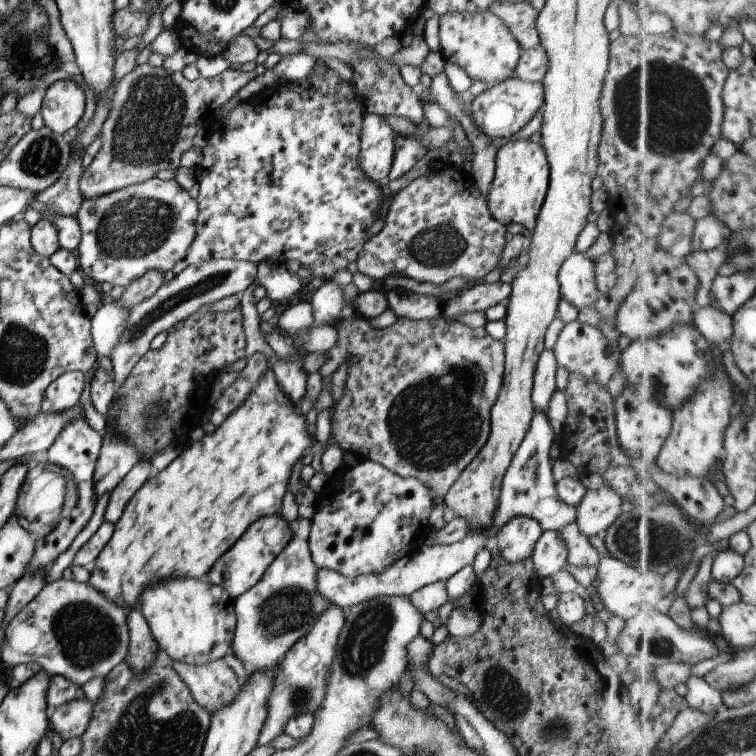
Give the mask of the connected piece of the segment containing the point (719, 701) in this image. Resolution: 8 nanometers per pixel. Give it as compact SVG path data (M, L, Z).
M691 676L686 682L688 693L686 700L689 707L705 712L705 714L715 714L724 704L722 692L713 688L705 677Z

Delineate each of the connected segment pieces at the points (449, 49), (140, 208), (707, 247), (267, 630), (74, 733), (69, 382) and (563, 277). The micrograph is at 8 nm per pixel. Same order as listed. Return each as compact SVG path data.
M450 12L438 18L438 51L444 61L459 66L472 82L483 82L489 88L497 82L510 79L517 66L521 48L511 31L497 16L485 12Z
M153 177L97 198L82 199L75 213L80 230L77 264L83 274L97 284L107 282L112 286L126 287L134 278L140 278L147 270L164 273L187 254L187 249L194 239L197 213L196 199L191 198L174 179L163 181Z
M713 214L698 219L693 236L693 251L712 251L723 247L730 232L729 226L725 226L725 222Z
M296 519L292 529L291 540L285 544L283 550L267 566L263 576L251 588L248 588L234 599L236 627L230 647L235 659L239 660L248 672L273 670L285 656L287 650L299 638L303 638L307 634L312 622L315 622L315 619L319 618L319 615L323 614L327 608L332 607L331 602L327 598L323 598L317 591L317 586L315 586L317 568L311 562L307 544L310 524L310 519Z
M85 697L81 700L73 699L73 702L63 704L63 706L57 706L48 718L51 731L57 734L62 741L79 737L87 728L92 710L93 705Z
M67 370L47 385L40 411L43 414L61 414L63 410L73 408L83 392L83 384L85 378L82 372Z
M572 252L559 267L556 274L560 298L574 306L577 311L594 306L598 290L593 274L593 259L585 252Z

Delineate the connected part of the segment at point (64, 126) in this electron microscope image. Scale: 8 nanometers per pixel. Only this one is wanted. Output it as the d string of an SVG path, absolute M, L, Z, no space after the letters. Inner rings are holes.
M60 79L50 84L40 104L42 124L57 134L65 134L83 116L83 89L71 79Z

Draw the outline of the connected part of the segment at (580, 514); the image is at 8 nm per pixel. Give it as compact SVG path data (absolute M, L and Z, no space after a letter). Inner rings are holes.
M606 483L596 490L587 489L575 509L575 526L586 537L605 533L607 526L621 514L621 505L626 500Z

